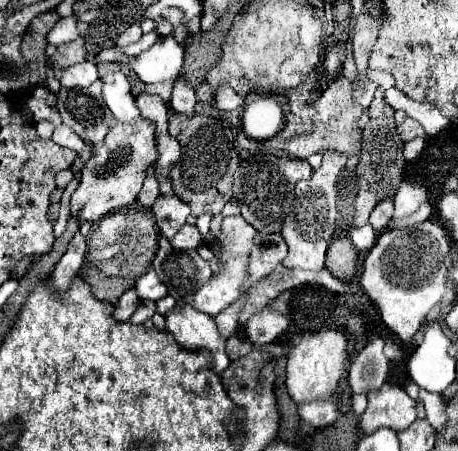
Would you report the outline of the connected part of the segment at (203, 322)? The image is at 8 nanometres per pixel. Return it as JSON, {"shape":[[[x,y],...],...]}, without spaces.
{"shape":[[[189,292],[181,300],[181,312],[167,314],[167,332],[173,334],[179,346],[185,350],[207,350],[211,354],[209,368],[215,370],[215,374],[221,374],[229,366],[229,358],[225,354],[225,340],[219,336],[215,320],[191,306],[191,296],[193,292]]]}

